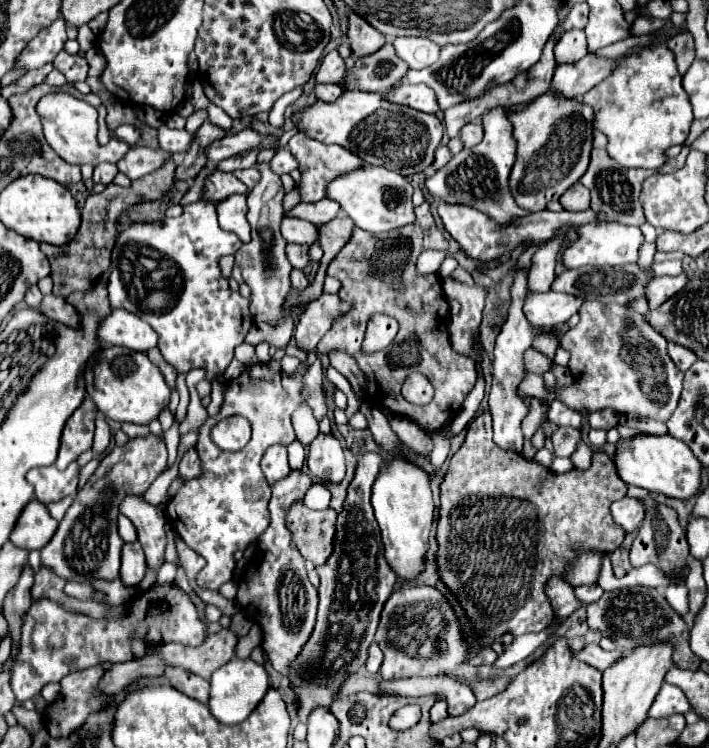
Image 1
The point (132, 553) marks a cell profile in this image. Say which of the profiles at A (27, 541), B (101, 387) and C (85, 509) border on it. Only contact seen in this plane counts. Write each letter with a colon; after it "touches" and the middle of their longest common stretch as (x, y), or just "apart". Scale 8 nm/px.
A: apart
B: apart
C: touches (120, 559)

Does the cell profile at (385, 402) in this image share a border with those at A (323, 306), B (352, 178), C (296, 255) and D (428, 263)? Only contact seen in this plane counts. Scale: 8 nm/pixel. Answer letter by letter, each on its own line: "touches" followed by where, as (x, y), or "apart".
A: touches (328, 329)
B: touches (387, 230)
C: apart
D: touches (418, 257)

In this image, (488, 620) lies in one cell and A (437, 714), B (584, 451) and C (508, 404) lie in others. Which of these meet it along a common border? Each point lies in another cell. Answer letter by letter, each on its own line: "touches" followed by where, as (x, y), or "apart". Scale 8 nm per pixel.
A: apart
B: touches (590, 463)
C: touches (493, 433)

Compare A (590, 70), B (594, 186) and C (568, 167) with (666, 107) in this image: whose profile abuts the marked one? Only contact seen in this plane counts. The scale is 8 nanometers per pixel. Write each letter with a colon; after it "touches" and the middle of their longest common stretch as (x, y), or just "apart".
A: touches (599, 82)
B: touches (625, 166)
C: touches (592, 112)

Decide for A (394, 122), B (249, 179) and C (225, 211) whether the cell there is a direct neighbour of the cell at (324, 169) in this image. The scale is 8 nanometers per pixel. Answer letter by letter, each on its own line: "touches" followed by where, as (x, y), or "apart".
A: touches (333, 143)
B: apart
C: apart

